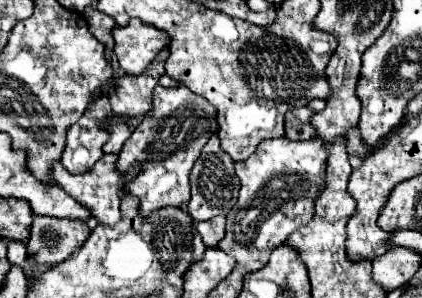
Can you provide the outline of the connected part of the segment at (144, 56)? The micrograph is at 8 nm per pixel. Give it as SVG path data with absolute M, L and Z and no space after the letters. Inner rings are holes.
M131 20L127 28L115 26L113 30L115 38L115 54L119 60L119 66L127 74L141 74L153 58L159 54L159 50L167 48L169 44L169 34L149 26L149 24L139 24L139 20Z

